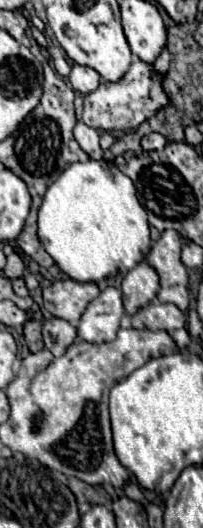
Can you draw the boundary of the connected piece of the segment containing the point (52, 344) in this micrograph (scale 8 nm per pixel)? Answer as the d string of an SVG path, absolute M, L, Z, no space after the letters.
M49 318L43 322L43 342L45 348L53 356L61 356L67 346L71 346L77 340L77 332L67 320L61 318Z

